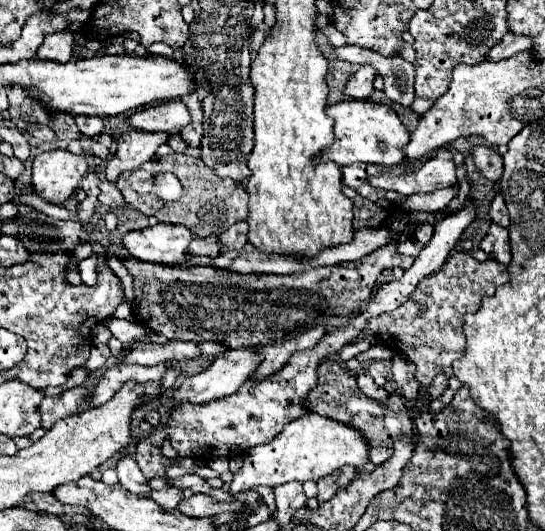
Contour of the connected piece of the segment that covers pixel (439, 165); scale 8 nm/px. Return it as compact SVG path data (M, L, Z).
M447 148L437 150L433 158L427 158L413 170L413 166L393 166L381 168L379 176L369 176L369 184L381 190L393 190L403 196L415 192L433 192L439 188L453 186L455 178L455 162Z

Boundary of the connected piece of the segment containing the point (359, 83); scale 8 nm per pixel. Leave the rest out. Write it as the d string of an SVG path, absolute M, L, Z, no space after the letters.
M363 64L347 82L345 94L357 100L365 100L373 94L373 80L377 78L377 70L369 64Z

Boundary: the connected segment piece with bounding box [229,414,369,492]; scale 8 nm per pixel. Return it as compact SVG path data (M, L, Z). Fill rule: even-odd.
M305 414L289 422L273 442L255 446L253 450L245 452L245 462L241 470L233 476L229 492L243 492L255 486L281 486L287 482L317 482L325 476L331 476L343 466L353 466L361 470L363 464L369 462L367 452L367 440L361 432L319 414Z

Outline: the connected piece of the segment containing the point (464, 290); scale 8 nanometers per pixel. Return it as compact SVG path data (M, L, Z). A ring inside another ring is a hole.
M455 251L439 272L425 276L417 284L415 292L403 306L393 312L385 312L377 318L371 318L367 322L369 330L377 338L381 338L385 346L397 352L403 352L405 342L405 356L415 360L417 364L417 380L421 384L427 384L437 376L437 372L451 372L453 360L461 358L465 348L463 316L467 312L477 312L481 306L481 298L493 292L499 284L505 284L507 280L509 274L503 264L493 260L478 262L467 252Z

